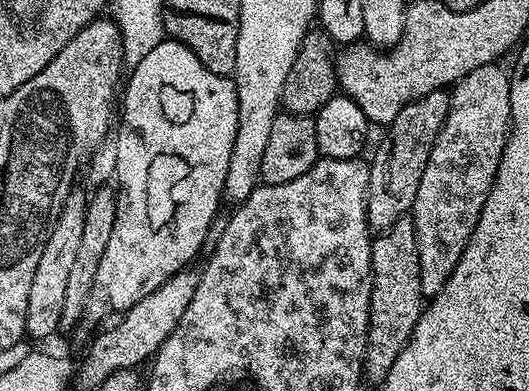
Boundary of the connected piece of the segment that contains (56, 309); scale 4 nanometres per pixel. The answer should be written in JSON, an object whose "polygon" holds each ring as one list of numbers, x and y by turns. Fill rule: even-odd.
{"polygon":[[75,188,64,200,62,210,50,229,48,244,44,244,44,256,40,256,40,264,36,264,36,273,32,275,32,288,28,292,28,320,26,333,31,339,50,338,60,330,60,315,64,313,64,295,66,295,68,275,84,233,84,212,87,195]]}

